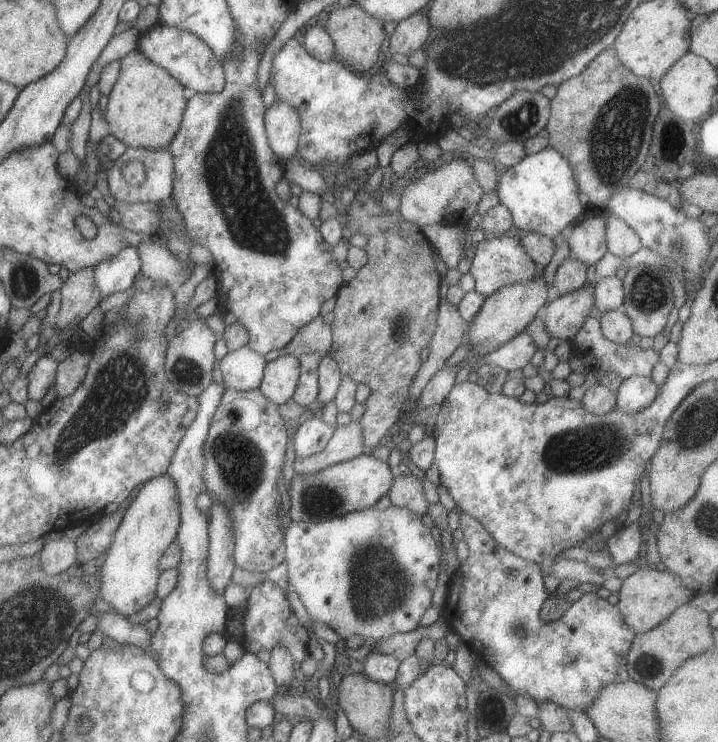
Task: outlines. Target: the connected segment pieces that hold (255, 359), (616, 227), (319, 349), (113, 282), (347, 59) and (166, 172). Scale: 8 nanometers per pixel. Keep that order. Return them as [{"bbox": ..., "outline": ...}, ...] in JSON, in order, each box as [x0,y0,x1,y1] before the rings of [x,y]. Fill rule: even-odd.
[{"bbox":[221,345,266,391],"outline":[[[248,345],[229,351],[221,360],[221,372],[226,388],[254,391],[260,386],[266,366],[264,355]]]},{"bbox":[606,215,643,258],"outline":[[[607,215],[606,240],[608,251],[618,258],[629,257],[643,246],[638,233],[618,216]]]},{"bbox":[280,314,332,359],"outline":[[[318,314],[314,320],[310,320],[294,334],[294,338],[280,349],[280,354],[296,356],[298,359],[302,354],[320,354],[324,357],[329,354],[332,343],[332,324],[327,323],[324,316]]]},{"bbox":[94,246,141,298],"outline":[[[128,246],[118,256],[103,260],[94,267],[96,288],[105,298],[128,290],[141,272],[141,260],[136,247]]]},{"bbox":[325,2,388,74],"outline":[[[356,2],[348,7],[336,6],[330,8],[330,17],[326,22],[325,29],[333,38],[336,49],[336,56],[342,58],[342,63],[346,64],[354,71],[369,74],[378,62],[378,56],[387,47],[388,35],[384,31],[382,22],[368,14]]]},{"bbox":[106,147,174,204],"outline":[[[127,147],[127,149],[112,163],[107,166],[106,176],[108,180],[108,188],[112,196],[118,202],[124,204],[134,204],[143,202],[168,202],[173,198],[173,180],[174,180],[174,161],[172,153],[169,149],[153,149],[153,148],[140,148],[140,147]],[[128,162],[140,162],[146,170],[146,178],[142,184],[130,184],[124,180],[122,168]]]}]

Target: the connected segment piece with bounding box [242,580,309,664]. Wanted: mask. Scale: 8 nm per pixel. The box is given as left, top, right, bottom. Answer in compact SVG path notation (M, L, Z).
M268 580L250 588L246 616L244 616L244 640L242 642L247 653L256 654L260 650L271 650L274 646L286 646L295 661L302 664L305 660L308 660L309 650L306 650L306 647L309 644L300 642L298 634L294 638L294 634L288 632L288 628L294 624L292 618L294 618L294 612L290 607L286 592L279 584Z

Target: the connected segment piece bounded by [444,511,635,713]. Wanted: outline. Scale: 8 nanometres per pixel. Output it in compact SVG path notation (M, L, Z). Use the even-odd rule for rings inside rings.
M464 511L460 512L459 529L462 530L469 554L450 577L444 617L450 629L496 670L515 698L520 694L528 694L536 704L554 702L566 710L585 713L588 706L596 702L604 686L630 680L626 657L635 634L624 622L617 605L610 604L608 599L600 597L598 593L584 593L558 620L544 622L540 618L540 608L549 593L542 566L524 560L500 546L479 520Z

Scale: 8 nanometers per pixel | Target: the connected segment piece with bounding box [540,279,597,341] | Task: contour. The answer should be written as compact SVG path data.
M597 279L582 286L576 292L560 295L553 302L547 302L540 316L544 320L546 332L552 338L573 340L574 335L584 326L584 321L590 318L594 300L594 288Z

